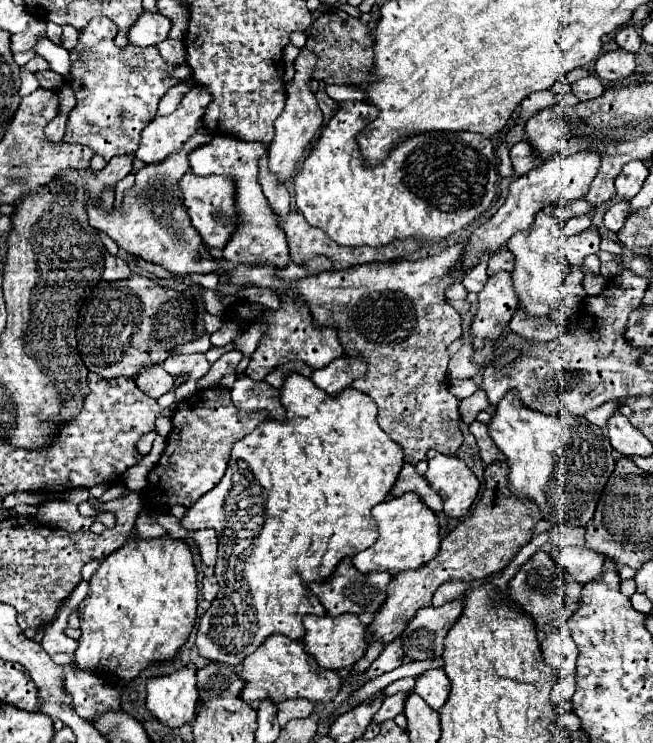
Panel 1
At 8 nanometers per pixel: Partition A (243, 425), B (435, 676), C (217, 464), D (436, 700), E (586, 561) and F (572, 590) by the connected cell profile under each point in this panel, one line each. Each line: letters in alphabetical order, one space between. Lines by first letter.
A C
B D
E
F

